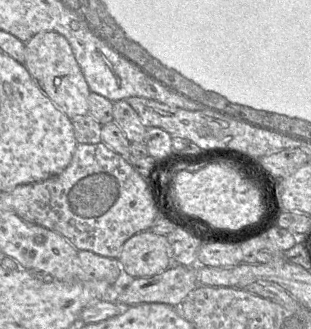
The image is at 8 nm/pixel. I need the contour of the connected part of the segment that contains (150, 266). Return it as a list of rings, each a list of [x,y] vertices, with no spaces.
[[[150,230],[141,231],[126,240],[118,260],[126,279],[151,277],[173,264],[167,237]]]

